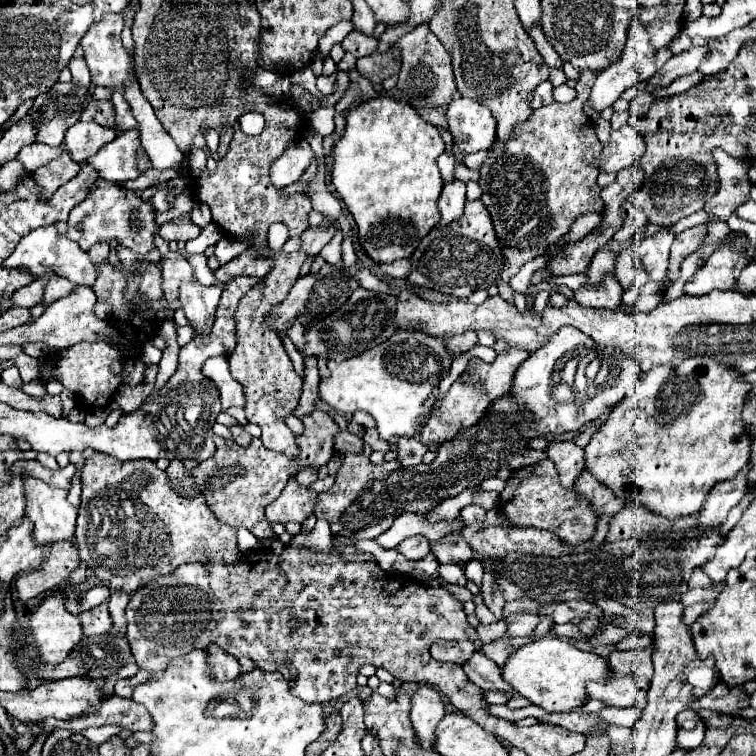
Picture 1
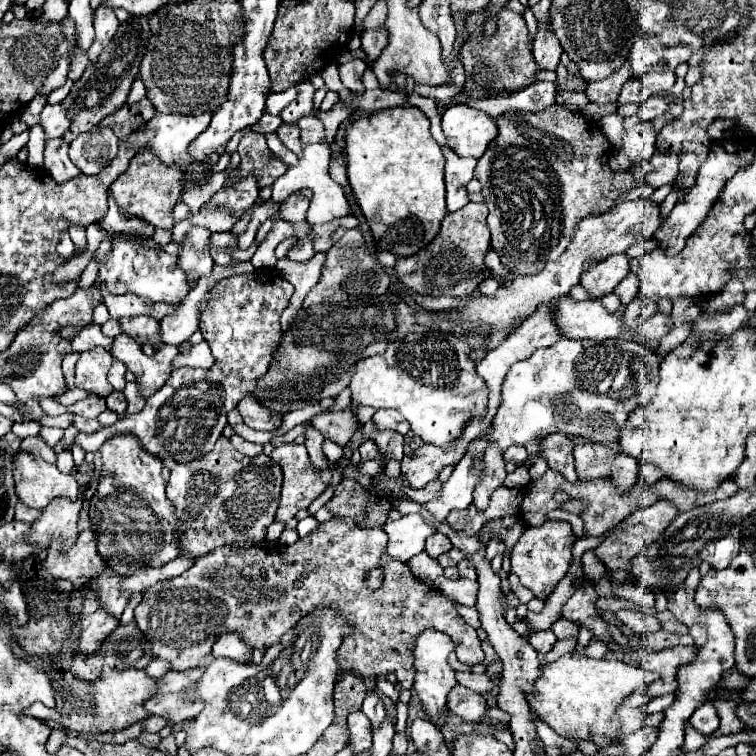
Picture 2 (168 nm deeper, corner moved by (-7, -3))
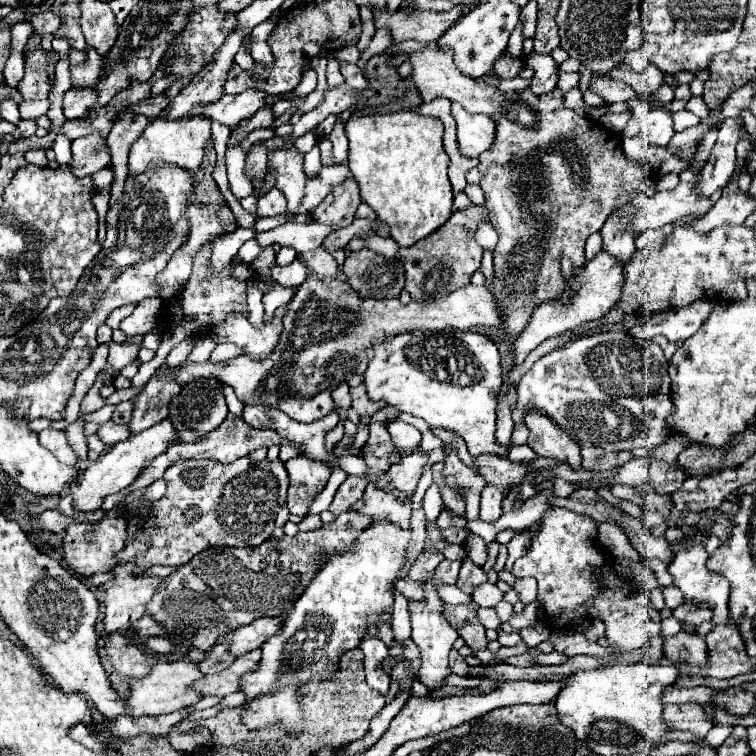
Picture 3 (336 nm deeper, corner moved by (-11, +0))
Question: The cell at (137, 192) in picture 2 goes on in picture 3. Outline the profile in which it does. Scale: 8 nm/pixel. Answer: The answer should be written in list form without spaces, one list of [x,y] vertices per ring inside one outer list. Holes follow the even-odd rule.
[[[202,115],[182,117],[176,121],[164,121],[162,117],[150,119],[144,133],[130,147],[130,165],[128,165],[130,173],[136,175],[136,173],[146,171],[146,167],[152,159],[170,161],[170,163],[176,163],[184,169],[198,169],[202,163],[204,145],[210,139],[210,123],[212,121],[208,121],[208,117],[202,117]]]

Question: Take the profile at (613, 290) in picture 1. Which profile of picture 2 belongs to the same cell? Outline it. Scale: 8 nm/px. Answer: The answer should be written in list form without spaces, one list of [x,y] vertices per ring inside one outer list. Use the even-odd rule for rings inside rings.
[[[616,254],[600,262],[600,266],[588,266],[588,274],[584,274],[580,284],[592,300],[604,298],[606,294],[612,294],[614,288],[626,278],[630,268],[628,262],[630,260],[626,254]]]

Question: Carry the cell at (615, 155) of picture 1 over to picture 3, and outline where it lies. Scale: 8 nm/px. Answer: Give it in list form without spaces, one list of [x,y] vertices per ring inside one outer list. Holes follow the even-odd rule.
[[[662,107],[648,109],[640,119],[640,135],[652,145],[668,145],[674,133],[672,115]]]

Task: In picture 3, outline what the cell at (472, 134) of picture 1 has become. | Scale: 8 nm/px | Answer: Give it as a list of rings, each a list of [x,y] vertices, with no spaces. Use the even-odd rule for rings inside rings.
[[[452,103],[452,115],[458,123],[460,153],[468,157],[480,157],[496,139],[492,119],[486,115],[472,115],[458,103]]]

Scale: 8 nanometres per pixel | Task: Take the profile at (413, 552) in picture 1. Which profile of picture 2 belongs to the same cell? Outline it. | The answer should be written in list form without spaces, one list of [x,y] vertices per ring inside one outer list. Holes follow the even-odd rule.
[[[436,532],[434,536],[430,536],[426,540],[426,554],[432,558],[438,558],[440,554],[444,554],[448,548],[452,548],[452,542],[448,540],[448,536]]]

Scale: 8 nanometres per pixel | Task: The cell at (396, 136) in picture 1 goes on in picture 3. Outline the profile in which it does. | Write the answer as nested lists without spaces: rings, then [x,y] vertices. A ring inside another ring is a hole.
[[[396,111],[386,115],[354,115],[346,121],[346,135],[350,141],[348,167],[360,185],[362,201],[376,213],[378,221],[388,225],[390,237],[402,247],[408,247],[432,231],[440,229],[452,215],[452,187],[448,179],[450,159],[444,151],[444,127],[438,119],[422,117],[416,111]]]

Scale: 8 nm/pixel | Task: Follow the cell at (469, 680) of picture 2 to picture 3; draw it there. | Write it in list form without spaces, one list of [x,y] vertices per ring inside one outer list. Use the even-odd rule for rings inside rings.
[[[452,649],[452,651],[450,651],[448,661],[450,661],[450,669],[452,669],[452,673],[462,675],[462,677],[466,677],[466,675],[468,675],[468,665],[466,665],[464,657],[462,657],[456,649]]]

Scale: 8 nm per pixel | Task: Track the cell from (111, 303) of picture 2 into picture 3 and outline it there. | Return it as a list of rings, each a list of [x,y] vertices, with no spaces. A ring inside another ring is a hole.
[[[252,225],[248,229],[238,227],[234,233],[228,233],[228,235],[220,237],[220,239],[216,239],[214,245],[212,245],[212,267],[216,271],[220,271],[222,267],[226,267],[232,261],[232,257],[238,253],[238,249],[246,241],[254,239],[254,235],[256,235],[256,227]]]

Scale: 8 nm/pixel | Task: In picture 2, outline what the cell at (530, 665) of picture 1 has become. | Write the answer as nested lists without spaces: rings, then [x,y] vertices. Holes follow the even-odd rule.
[[[568,652],[556,662],[540,666],[540,678],[534,682],[534,692],[526,694],[526,700],[536,716],[552,730],[566,738],[592,740],[598,748],[618,742],[616,710],[620,702],[634,690],[642,690],[658,676],[638,666],[630,666],[616,660],[594,660],[578,652]]]

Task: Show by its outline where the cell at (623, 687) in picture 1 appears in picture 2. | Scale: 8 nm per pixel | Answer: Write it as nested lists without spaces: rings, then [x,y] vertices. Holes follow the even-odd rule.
[[[674,646],[660,652],[638,648],[634,652],[616,650],[606,654],[606,658],[622,660],[626,664],[635,665],[650,672],[658,672],[658,678],[644,688],[644,694],[652,700],[676,690],[676,666],[692,662],[692,658],[696,658],[696,650],[692,650],[692,646]]]

